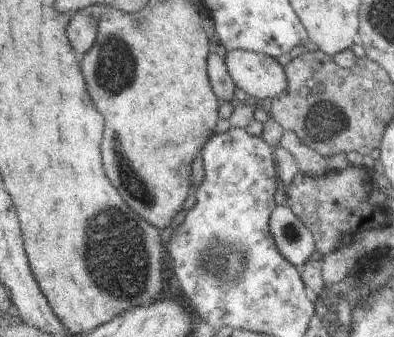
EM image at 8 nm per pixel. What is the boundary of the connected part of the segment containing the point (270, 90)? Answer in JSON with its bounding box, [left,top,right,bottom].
[225,50,286,102]

